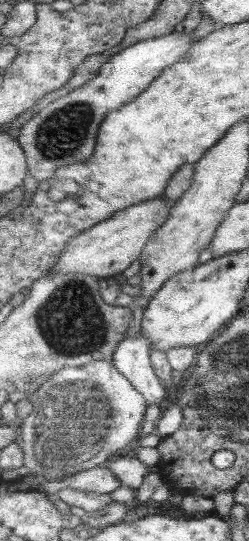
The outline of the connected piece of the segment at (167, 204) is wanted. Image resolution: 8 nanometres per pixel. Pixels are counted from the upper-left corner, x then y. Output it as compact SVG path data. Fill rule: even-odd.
M166 197L154 199L121 210L114 218L98 224L95 228L72 239L68 249L60 254L58 266L53 274L90 274L106 281L110 277L122 275L136 260L141 261L156 232L170 220L176 201Z

